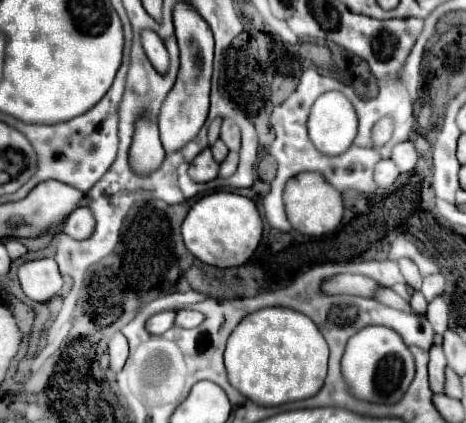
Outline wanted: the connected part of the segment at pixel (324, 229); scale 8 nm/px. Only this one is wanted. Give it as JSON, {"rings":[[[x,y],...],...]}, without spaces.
{"rings":[[[302,172],[286,182],[284,208],[286,208],[286,216],[292,224],[292,228],[296,232],[300,232],[304,236],[312,236],[312,238],[334,232],[338,228],[338,224],[342,220],[342,212],[344,212],[340,192],[334,186],[330,186],[320,174],[314,174],[314,172]]]}

